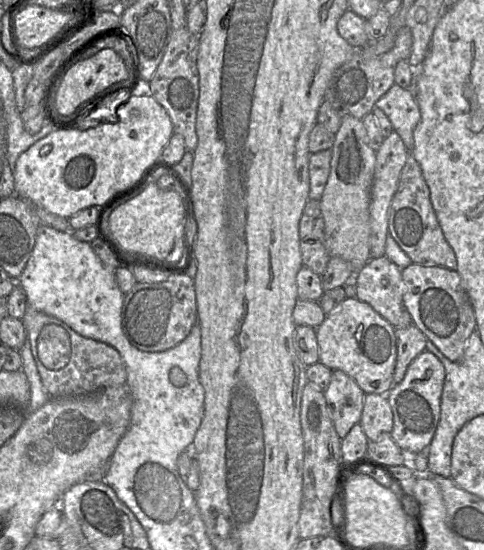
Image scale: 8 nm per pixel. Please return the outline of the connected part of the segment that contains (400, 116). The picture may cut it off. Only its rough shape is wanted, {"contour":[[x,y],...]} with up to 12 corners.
{"contour":[[394,83],[376,101],[410,152],[421,118],[414,90]]}

